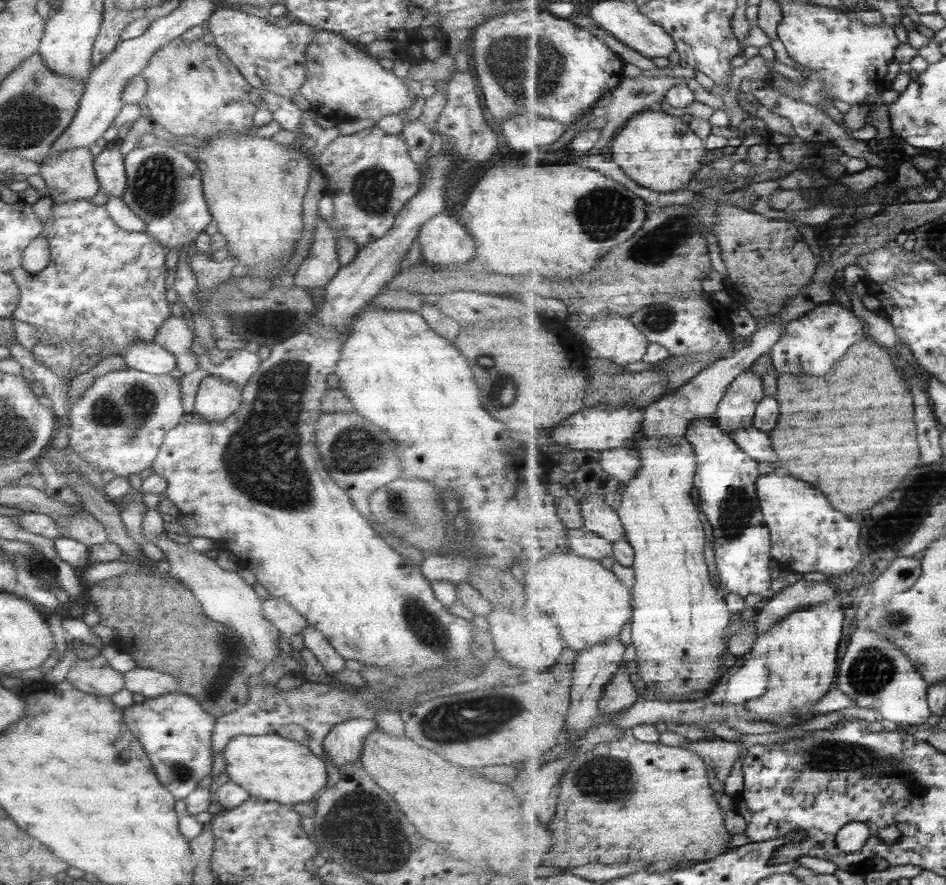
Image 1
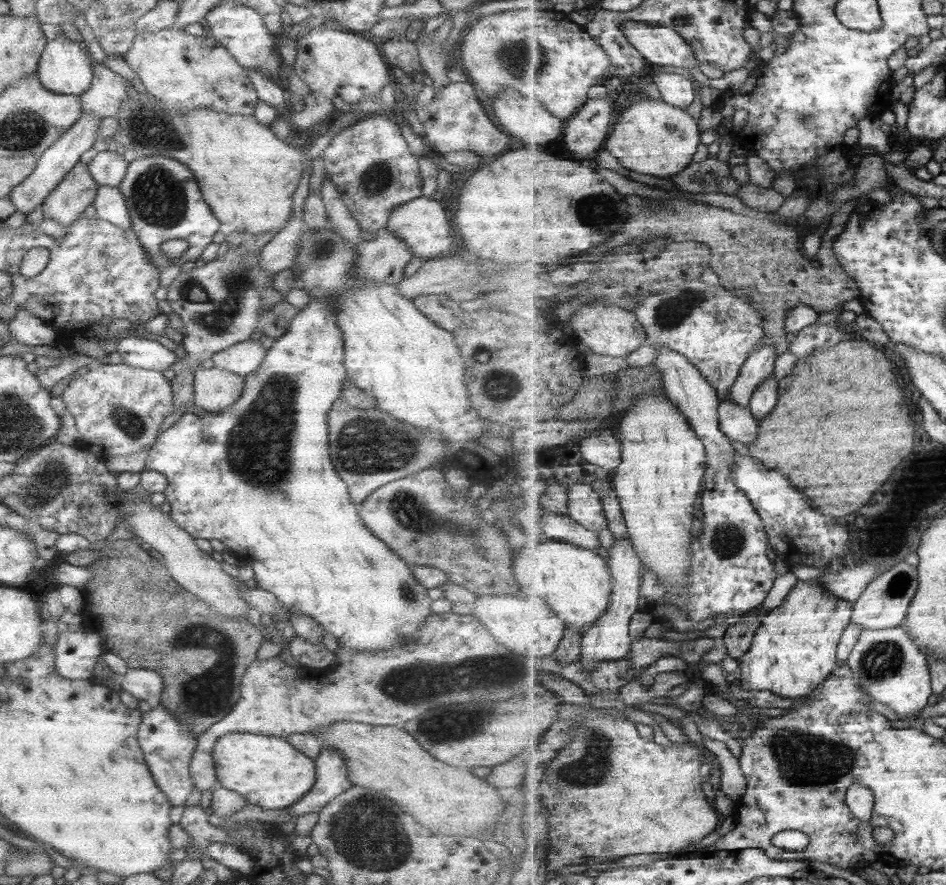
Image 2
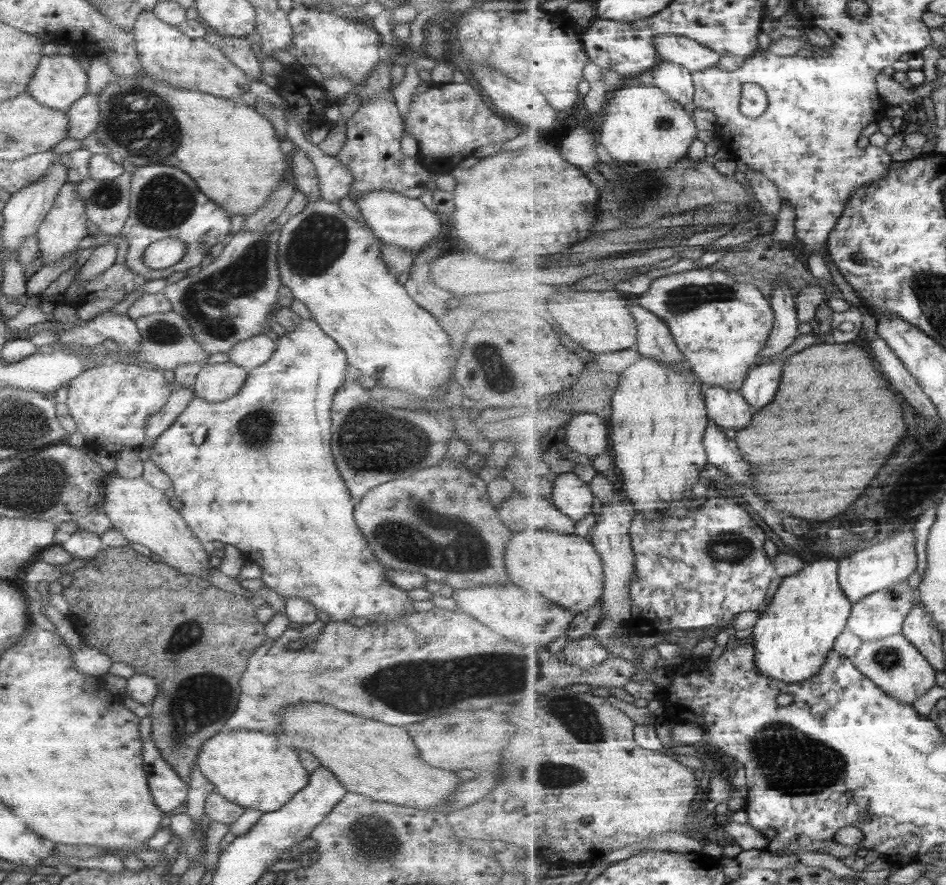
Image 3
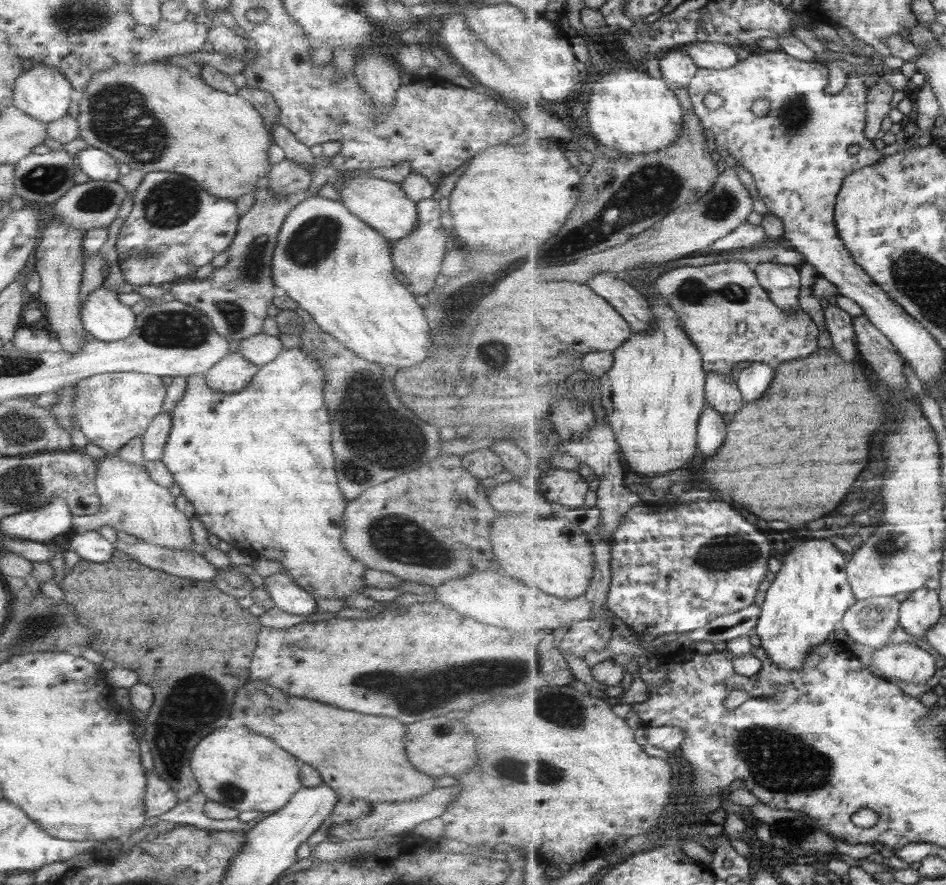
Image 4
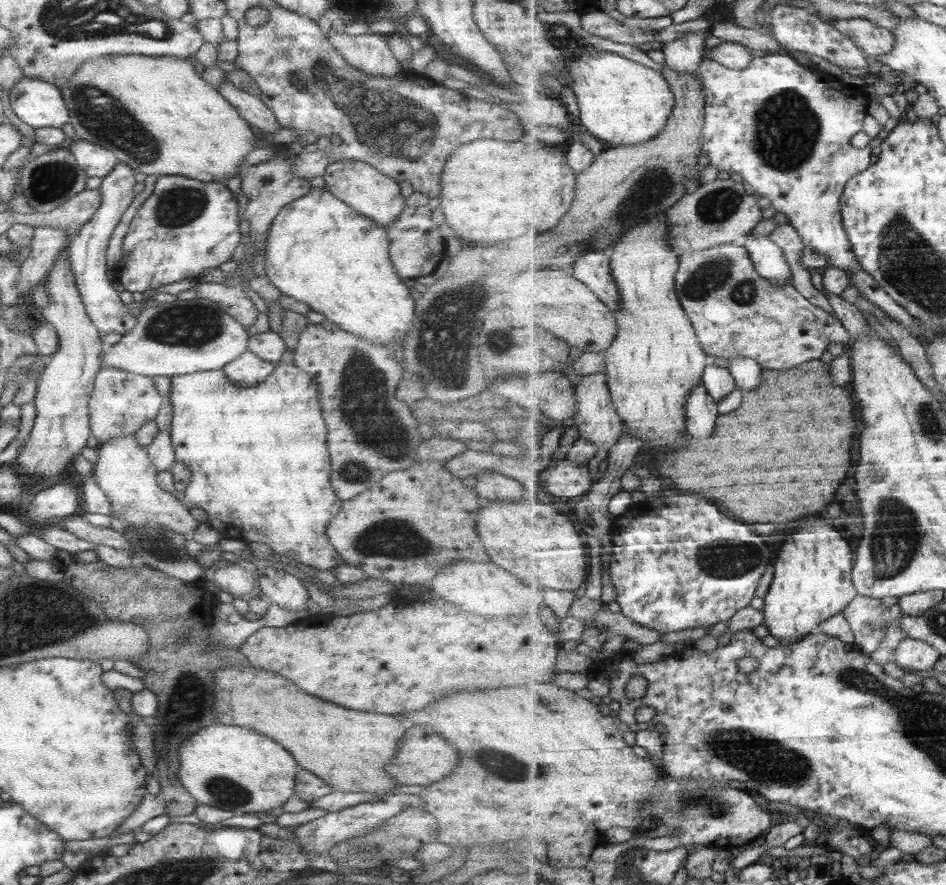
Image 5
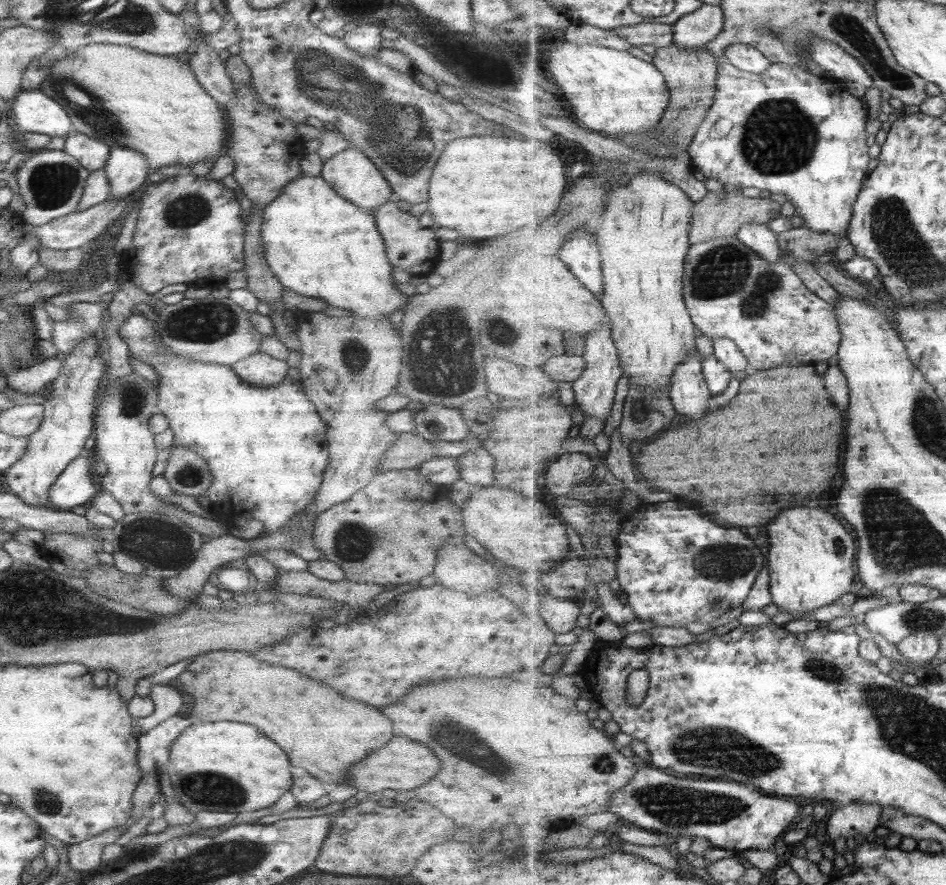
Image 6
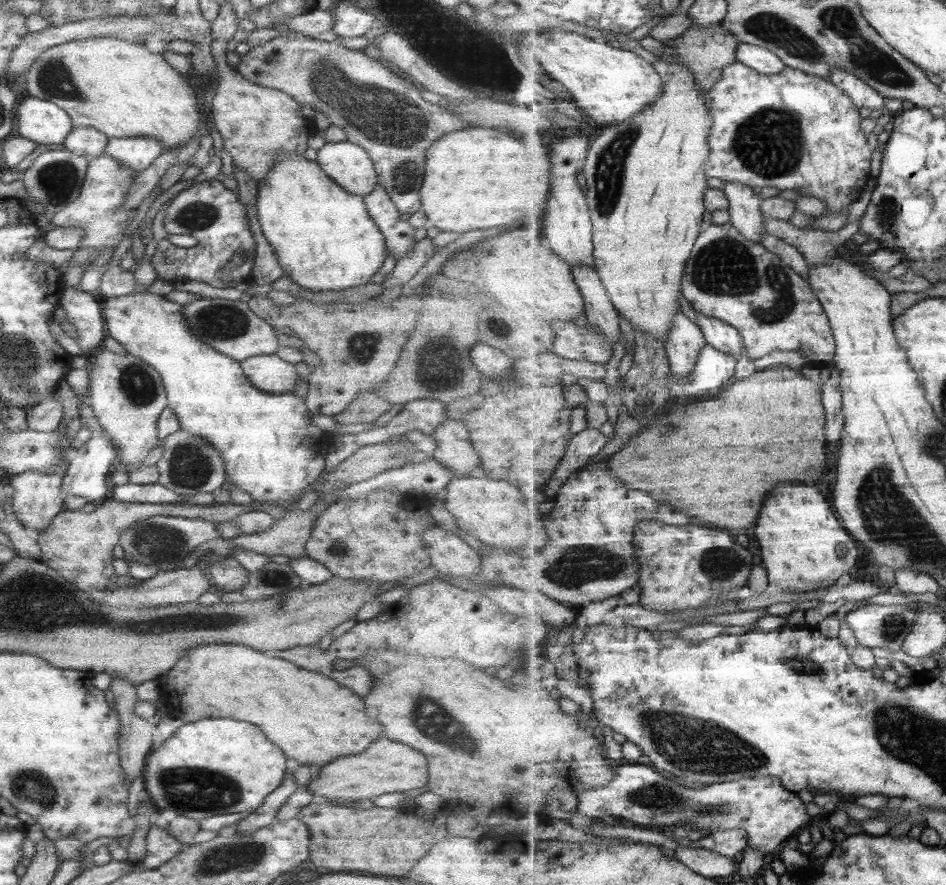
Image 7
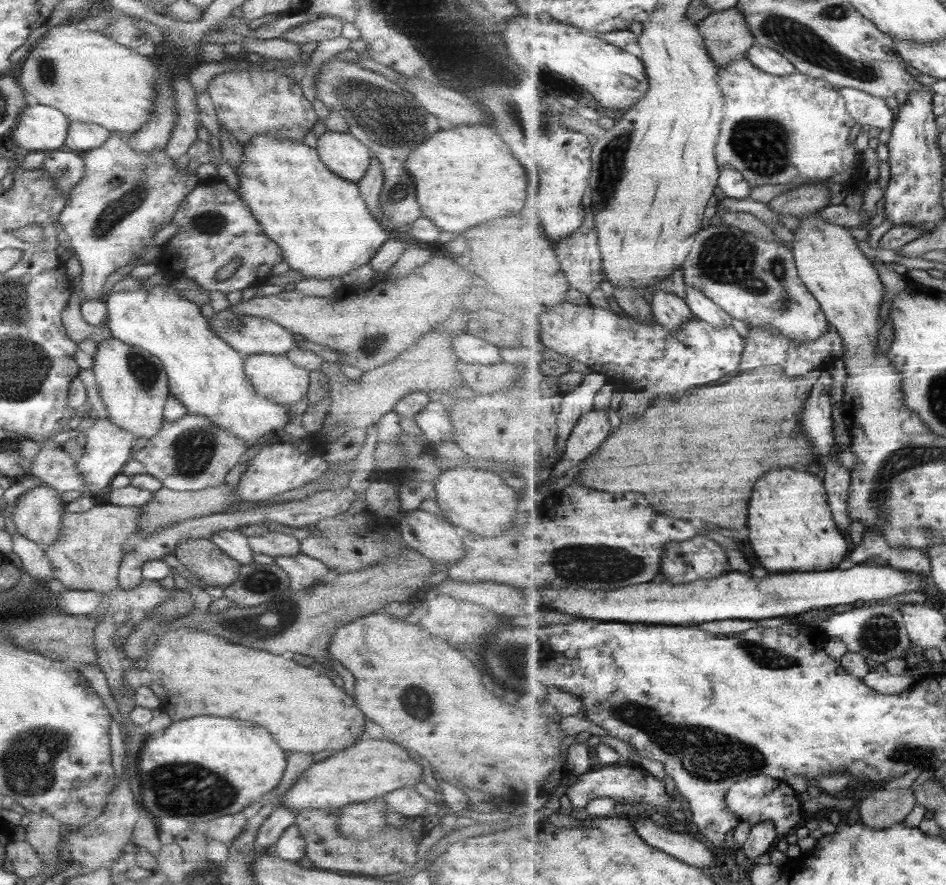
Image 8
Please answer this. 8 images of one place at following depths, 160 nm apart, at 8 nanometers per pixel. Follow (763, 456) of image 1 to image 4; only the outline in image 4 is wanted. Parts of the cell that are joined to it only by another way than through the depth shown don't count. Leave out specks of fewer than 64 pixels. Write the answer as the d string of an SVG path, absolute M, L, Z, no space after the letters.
M708 373L706 380L706 398L708 404L722 415L735 416L743 406L743 394L735 377L731 374Z

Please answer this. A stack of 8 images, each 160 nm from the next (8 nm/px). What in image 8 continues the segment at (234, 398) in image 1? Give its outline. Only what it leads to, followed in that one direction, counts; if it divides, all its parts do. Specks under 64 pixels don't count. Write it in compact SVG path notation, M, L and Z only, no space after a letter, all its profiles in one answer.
M258 354L243 358L242 371L251 383L253 390L275 404L289 407L306 396L308 371L295 366L284 354Z

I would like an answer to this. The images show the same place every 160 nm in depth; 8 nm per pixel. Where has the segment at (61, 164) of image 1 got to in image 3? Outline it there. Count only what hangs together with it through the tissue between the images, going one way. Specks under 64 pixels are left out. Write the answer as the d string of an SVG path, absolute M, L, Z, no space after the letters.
M66 182L54 198L52 207L45 213L37 227L37 248L42 258L42 266L59 260L66 254L75 252L79 242L89 236L87 230L86 210L80 194L76 191L76 183Z

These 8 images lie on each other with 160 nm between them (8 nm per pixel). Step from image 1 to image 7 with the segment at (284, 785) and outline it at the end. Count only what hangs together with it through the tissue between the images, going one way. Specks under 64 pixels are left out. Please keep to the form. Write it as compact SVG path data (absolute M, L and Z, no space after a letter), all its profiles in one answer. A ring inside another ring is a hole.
M203 718L177 727L160 746L144 759L141 774L144 793L157 808L173 809L177 815L201 820L215 814L249 814L273 792L284 777L285 756L279 748L263 738L249 722L229 718ZM207 764L215 764L217 772L207 772Z

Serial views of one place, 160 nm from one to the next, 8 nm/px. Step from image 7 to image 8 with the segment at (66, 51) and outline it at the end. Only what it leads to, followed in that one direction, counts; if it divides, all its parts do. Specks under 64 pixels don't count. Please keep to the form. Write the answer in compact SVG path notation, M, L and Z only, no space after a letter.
M75 21L47 28L33 43L16 78L25 103L41 104L63 113L68 120L96 124L109 132L135 133L150 118L155 99L156 64L151 56L119 46Z

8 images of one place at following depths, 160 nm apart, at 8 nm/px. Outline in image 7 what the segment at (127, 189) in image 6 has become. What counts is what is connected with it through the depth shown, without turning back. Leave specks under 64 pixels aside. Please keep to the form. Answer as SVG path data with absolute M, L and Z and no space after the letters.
M108 138L104 148L104 154L134 172L145 170L161 153L154 138Z

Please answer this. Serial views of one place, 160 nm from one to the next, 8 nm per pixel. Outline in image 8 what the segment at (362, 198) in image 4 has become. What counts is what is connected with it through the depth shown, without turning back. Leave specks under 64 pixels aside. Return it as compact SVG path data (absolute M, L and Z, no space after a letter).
M326 130L316 138L314 149L327 170L333 171L333 174L336 174L339 178L352 183L357 182L365 174L371 157L369 149L348 132L339 134Z

